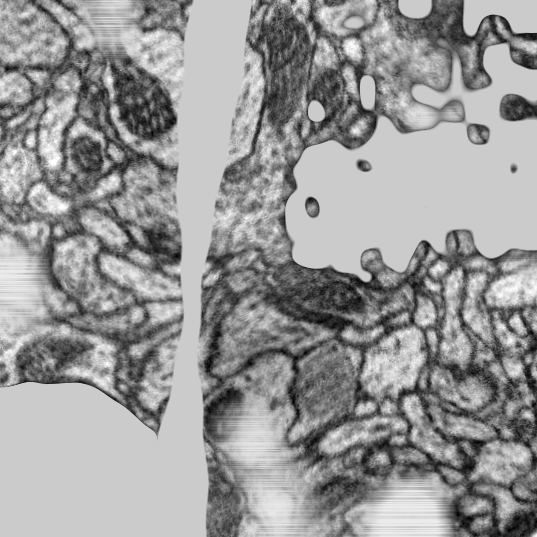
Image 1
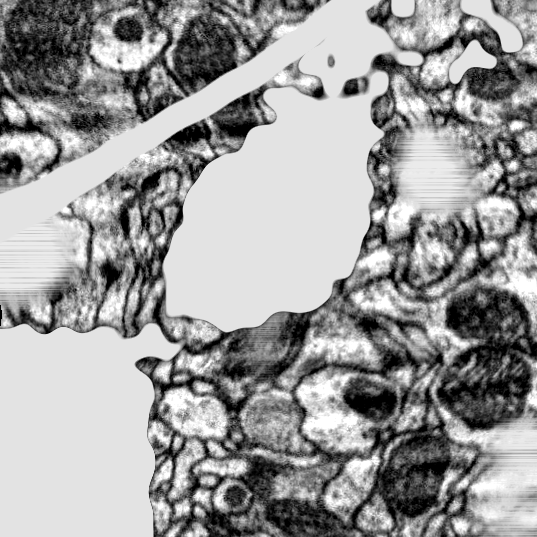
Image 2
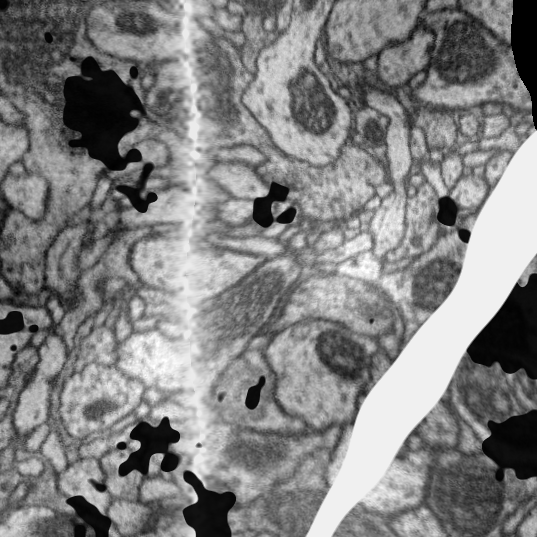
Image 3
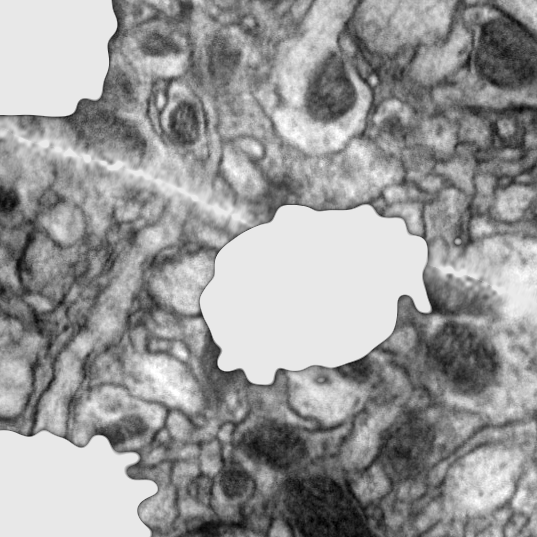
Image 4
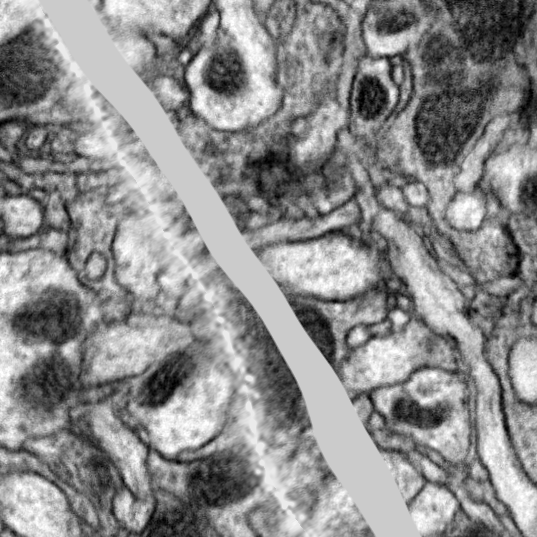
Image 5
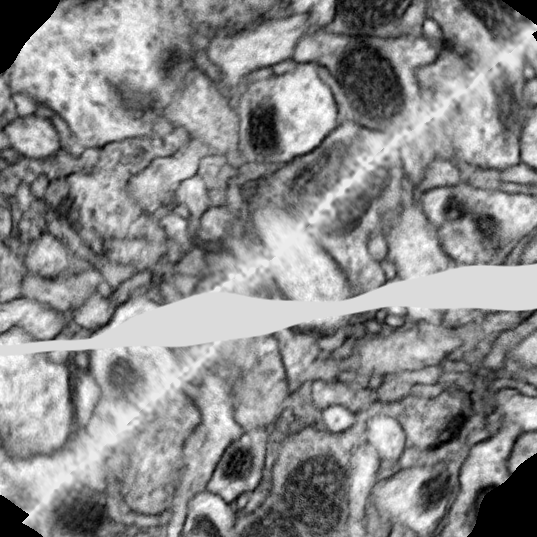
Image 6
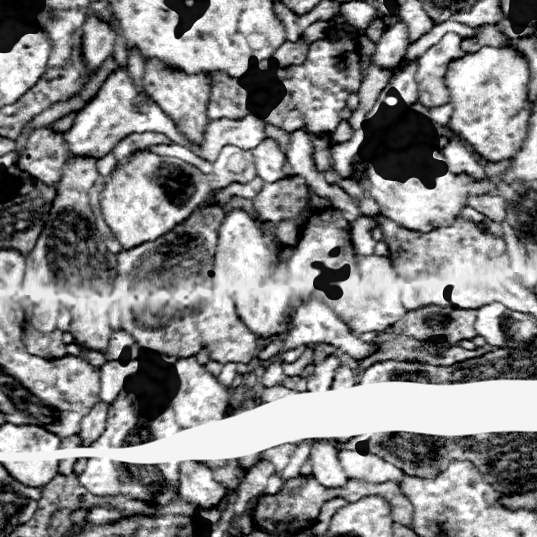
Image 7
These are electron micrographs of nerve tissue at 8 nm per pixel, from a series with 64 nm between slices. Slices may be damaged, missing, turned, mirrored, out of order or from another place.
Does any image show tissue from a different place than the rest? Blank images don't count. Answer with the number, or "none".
none

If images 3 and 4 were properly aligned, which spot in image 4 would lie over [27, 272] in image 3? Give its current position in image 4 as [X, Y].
[46, 289]

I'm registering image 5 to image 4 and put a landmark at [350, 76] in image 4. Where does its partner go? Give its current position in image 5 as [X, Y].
[207, 53]

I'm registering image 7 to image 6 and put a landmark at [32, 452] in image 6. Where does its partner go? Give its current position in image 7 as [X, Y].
[530, 134]

